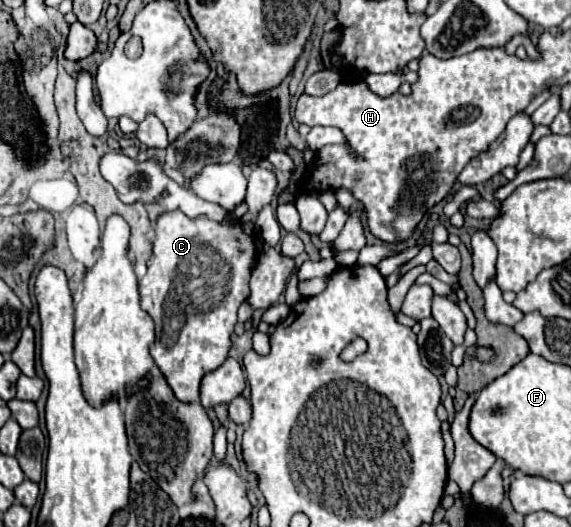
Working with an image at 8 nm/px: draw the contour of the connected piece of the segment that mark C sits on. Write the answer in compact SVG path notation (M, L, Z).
M179 209L175 211L163 211L157 221L155 221L155 239L153 239L153 261L149 265L149 271L147 275L139 281L139 293L141 293L141 307L151 315L151 319L155 321L155 343L153 343L153 349L151 349L151 355L155 359L155 363L159 365L161 373L165 375L169 387L173 389L175 397L179 401L199 401L199 387L201 387L201 379L205 373L217 369L229 355L229 349L231 349L231 333L233 333L233 327L237 323L237 309L239 305L249 297L249 277L251 277L251 269L255 265L255 259L257 259L257 253L259 253L259 245L257 245L257 239L249 233L245 233L241 229L241 223L217 223L217 221L211 221L207 219L205 215L199 215L197 219L189 219L185 213L181 213Z

